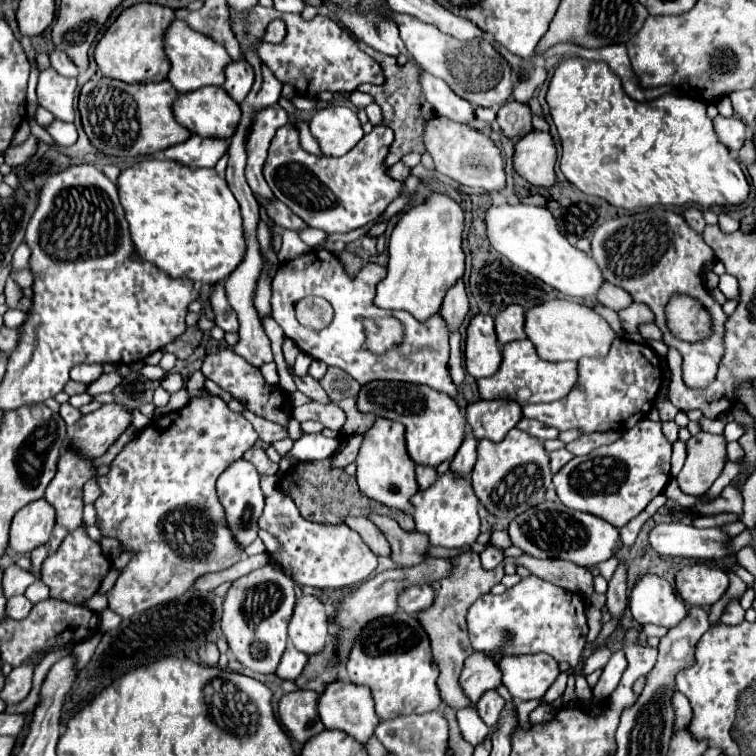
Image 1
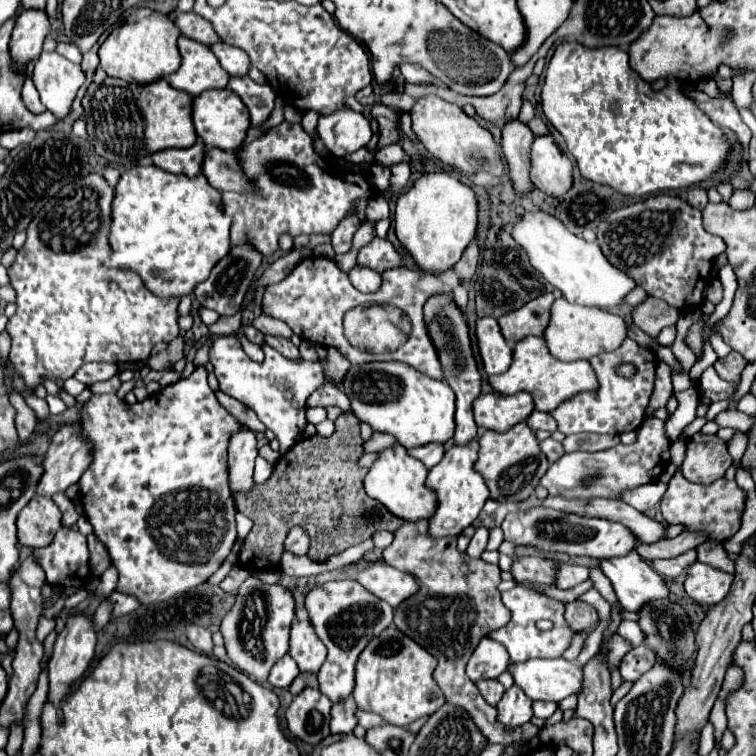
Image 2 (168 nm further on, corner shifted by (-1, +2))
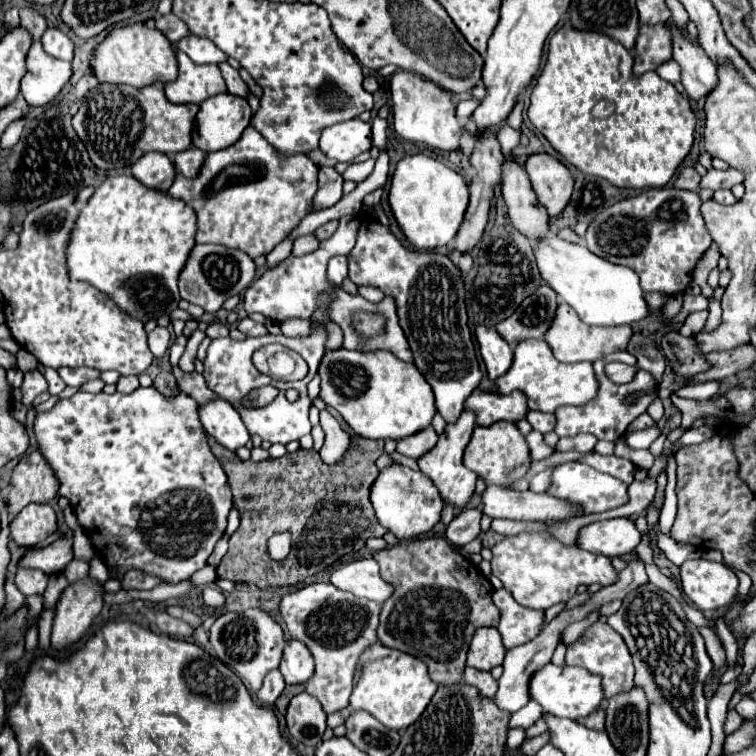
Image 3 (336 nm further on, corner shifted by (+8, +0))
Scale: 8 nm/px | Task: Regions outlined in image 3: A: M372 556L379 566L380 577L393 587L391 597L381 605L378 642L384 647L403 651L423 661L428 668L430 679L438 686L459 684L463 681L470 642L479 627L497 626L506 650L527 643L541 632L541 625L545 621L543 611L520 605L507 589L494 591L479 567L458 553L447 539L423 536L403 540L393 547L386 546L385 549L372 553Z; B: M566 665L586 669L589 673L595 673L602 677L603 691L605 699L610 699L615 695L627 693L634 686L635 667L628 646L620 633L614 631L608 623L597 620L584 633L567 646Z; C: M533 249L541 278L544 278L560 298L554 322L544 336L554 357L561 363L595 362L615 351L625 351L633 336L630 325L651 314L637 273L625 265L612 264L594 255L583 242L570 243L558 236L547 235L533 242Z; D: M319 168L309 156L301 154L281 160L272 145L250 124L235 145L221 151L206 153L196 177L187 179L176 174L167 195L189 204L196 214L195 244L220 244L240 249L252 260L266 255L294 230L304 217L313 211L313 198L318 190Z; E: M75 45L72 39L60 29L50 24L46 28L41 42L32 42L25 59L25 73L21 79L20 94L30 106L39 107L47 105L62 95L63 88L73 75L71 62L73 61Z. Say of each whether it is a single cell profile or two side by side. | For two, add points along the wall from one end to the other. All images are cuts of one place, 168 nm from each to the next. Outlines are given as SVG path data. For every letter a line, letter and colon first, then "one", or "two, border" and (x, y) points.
A: two, border (494, 591), (491, 598), (500, 616), (497, 625)
B: one
C: two, border (560, 301), (562, 300), (568, 304), (585, 324), (601, 326), (629, 325)
D: one
E: two, border (41, 42), (46, 52), (70, 62)

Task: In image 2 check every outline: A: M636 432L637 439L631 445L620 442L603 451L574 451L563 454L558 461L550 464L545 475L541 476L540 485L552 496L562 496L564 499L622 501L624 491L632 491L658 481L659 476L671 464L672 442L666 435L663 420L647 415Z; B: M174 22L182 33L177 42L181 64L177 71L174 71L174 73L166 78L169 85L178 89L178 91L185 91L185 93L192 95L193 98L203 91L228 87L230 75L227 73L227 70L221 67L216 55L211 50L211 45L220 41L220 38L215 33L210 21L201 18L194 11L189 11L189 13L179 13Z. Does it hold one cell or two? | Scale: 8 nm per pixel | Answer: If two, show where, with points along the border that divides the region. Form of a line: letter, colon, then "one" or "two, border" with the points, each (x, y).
A: one
B: two, border (182, 35), (184, 34), (210, 46)

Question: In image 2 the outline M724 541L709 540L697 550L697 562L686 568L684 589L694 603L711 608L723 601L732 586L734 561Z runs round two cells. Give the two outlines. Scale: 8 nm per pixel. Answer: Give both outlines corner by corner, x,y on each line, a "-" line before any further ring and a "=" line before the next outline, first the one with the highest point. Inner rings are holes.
709,540
702,543
697,550
697,561
707,564
713,568
724,571
724,573
734,575
734,561
729,557
727,549
725,549
724,541
=
697,561
686,568
684,589
694,603
711,608
723,601
732,586
734,575

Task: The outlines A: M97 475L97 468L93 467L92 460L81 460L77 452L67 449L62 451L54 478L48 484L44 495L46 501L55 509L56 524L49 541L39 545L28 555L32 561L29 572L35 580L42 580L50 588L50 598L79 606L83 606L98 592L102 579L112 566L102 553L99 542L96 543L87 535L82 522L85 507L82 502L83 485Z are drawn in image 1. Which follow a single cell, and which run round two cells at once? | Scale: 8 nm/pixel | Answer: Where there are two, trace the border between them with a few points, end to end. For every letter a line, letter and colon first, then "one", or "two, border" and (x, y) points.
A: two, border (82, 523), (42, 563), (40, 568), (41, 579)

